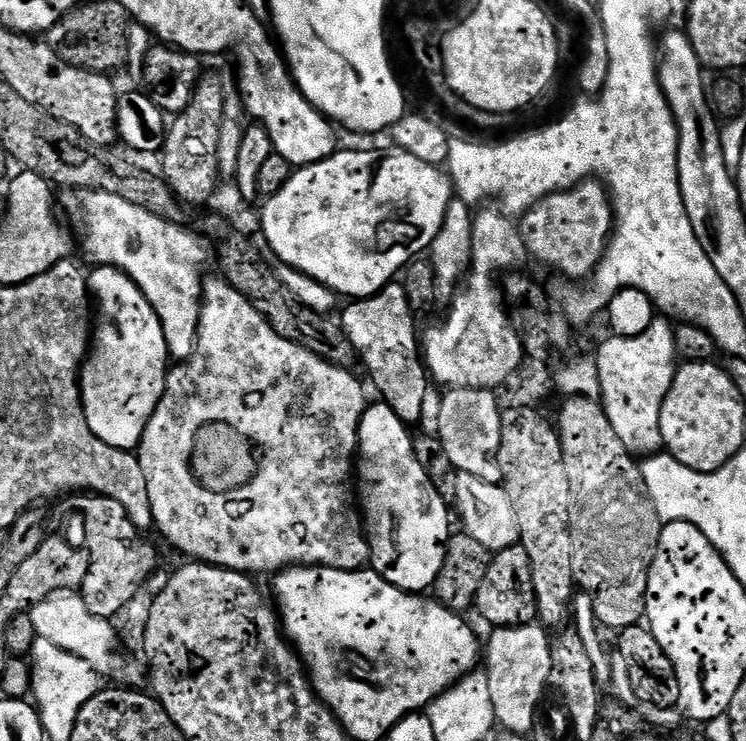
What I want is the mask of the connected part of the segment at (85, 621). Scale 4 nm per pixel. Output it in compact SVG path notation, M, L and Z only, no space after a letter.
M79 591L50 594L50 598L32 607L30 615L37 636L46 638L46 642L54 642L54 646L82 658L84 662L90 662L93 670L105 681L137 690L145 687L145 665L141 661L139 664L138 661L131 660L124 652L116 652L120 640L116 637L115 623L106 618L98 618L98 614L90 614Z

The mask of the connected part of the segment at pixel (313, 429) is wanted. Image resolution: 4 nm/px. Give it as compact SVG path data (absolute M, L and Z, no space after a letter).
M227 279L207 281L204 284L204 295L202 297L202 309L200 311L200 336L196 339L196 352L189 360L177 363L175 367L168 373L168 385L164 391L164 397L160 399L160 404L156 407L156 412L150 418L150 422L146 426L143 438L140 439L140 447L138 455L140 457L140 465L146 474L146 486L150 490L150 504L152 506L152 523L161 532L165 538L184 555L184 558L191 558L193 561L201 564L212 564L215 568L229 568L235 572L245 574L257 574L256 572L269 572L275 574L283 569L293 566L319 566L321 568L341 568L347 572L354 572L363 569L365 565L371 561L372 551L368 545L368 533L366 525L362 519L362 509L358 503L358 492L354 487L354 469L358 464L358 449L360 447L360 423L364 418L364 410L368 407L369 397L364 397L364 388L360 385L360 380L355 375L355 371L339 368L338 365L332 364L325 360L323 356L319 356L316 352L304 348L301 344L296 344L292 340L287 340L278 329L265 318L260 311L253 306L249 300L238 291L233 285L229 284Z

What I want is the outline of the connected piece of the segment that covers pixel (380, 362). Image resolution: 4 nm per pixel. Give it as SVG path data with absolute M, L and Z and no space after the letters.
M393 282L384 287L380 292L375 292L372 296L356 298L342 315L342 323L350 342L354 342L354 350L361 365L368 367L368 372L372 375L372 384L380 391L379 399L388 404L402 418L405 424L415 426L424 416L424 407L428 404L428 384L430 377L428 370L424 366L422 355L422 340L416 336L417 313L412 311L408 295L403 283Z

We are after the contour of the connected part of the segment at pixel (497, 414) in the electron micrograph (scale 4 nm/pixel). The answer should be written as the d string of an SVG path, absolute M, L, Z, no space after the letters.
M450 388L443 393L440 400L440 417L436 420L435 431L442 446L446 446L446 454L450 462L454 462L457 473L474 474L474 478L482 478L482 482L503 484L504 475L500 465L500 443L502 442L502 407L496 401L497 393L487 388Z

